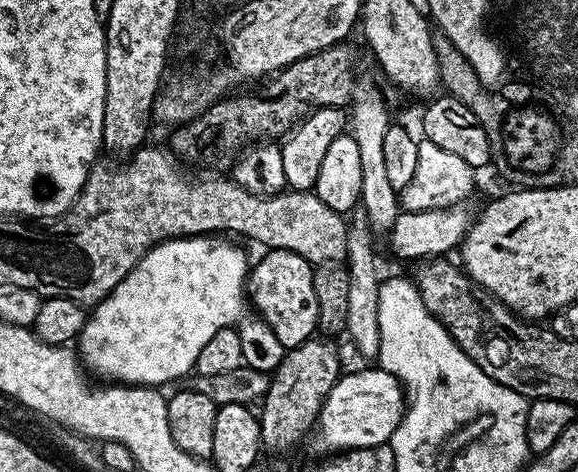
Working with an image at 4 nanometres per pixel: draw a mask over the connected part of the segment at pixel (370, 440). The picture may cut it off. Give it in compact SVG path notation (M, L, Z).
M381 367L343 372L319 411L313 430L314 445L322 455L337 455L348 449L371 449L385 445L406 413L404 386Z

